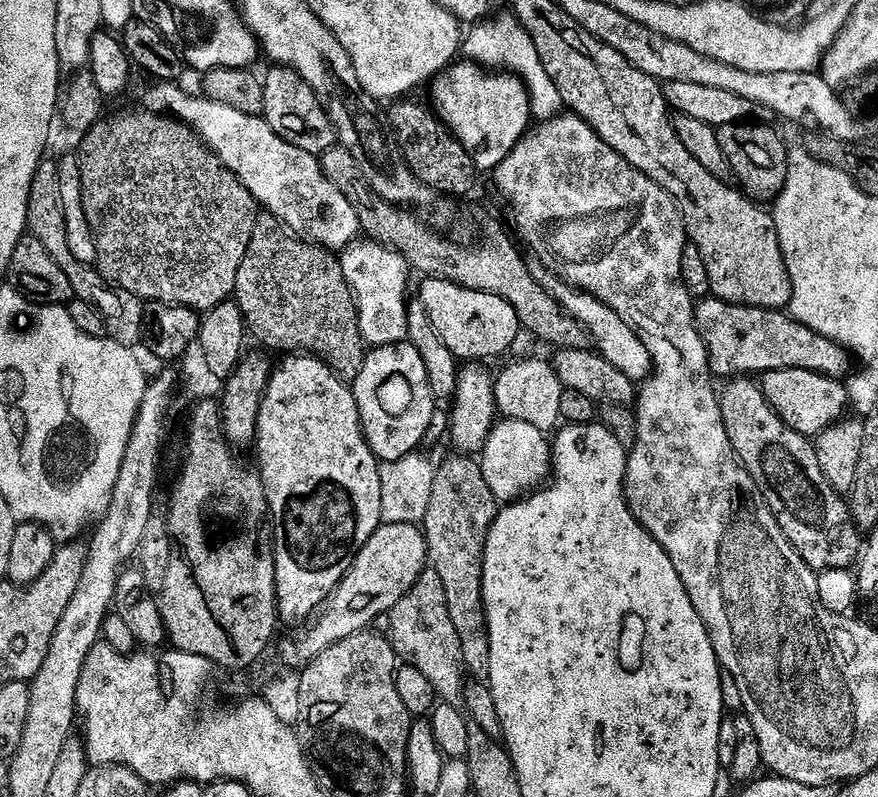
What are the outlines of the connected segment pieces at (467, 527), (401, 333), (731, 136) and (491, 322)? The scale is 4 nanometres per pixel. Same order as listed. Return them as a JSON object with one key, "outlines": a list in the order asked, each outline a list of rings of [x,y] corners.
{"outlines":[[[[464,454],[453,457],[453,460],[448,460],[435,469],[433,494],[430,496],[429,510],[425,514],[422,531],[428,538],[431,567],[436,567],[434,572],[444,587],[454,630],[458,630],[460,649],[464,655],[463,667],[469,673],[484,674],[488,671],[488,622],[484,615],[484,544],[488,541],[488,532],[496,520],[498,501],[494,494],[490,494],[490,486],[486,486],[486,478],[482,476],[482,470],[475,459]]],[[[364,238],[361,244],[352,242],[343,249],[344,253],[339,253],[338,259],[342,266],[342,274],[346,278],[346,282],[350,286],[353,296],[356,298],[356,315],[360,318],[360,333],[364,339],[365,345],[372,348],[385,348],[388,344],[402,344],[409,339],[410,336],[410,319],[408,320],[408,272],[410,273],[410,265],[407,260],[404,259],[403,254],[396,252],[393,248],[387,248],[385,244],[379,244],[378,241],[371,238]]],[[[760,122],[731,124],[719,129],[718,135],[722,154],[726,154],[726,162],[730,162],[735,183],[744,195],[753,202],[775,201],[786,186],[788,177],[790,151],[788,152],[787,146],[784,145],[783,138],[774,129],[763,128]]],[[[431,278],[423,281],[425,284],[420,288],[420,300],[424,303],[424,312],[427,323],[431,324],[436,337],[456,355],[460,362],[489,362],[495,356],[508,352],[512,343],[522,336],[522,325],[514,306],[494,294],[486,294],[478,290],[466,290],[457,284],[451,284],[445,280],[434,280]]]]}

